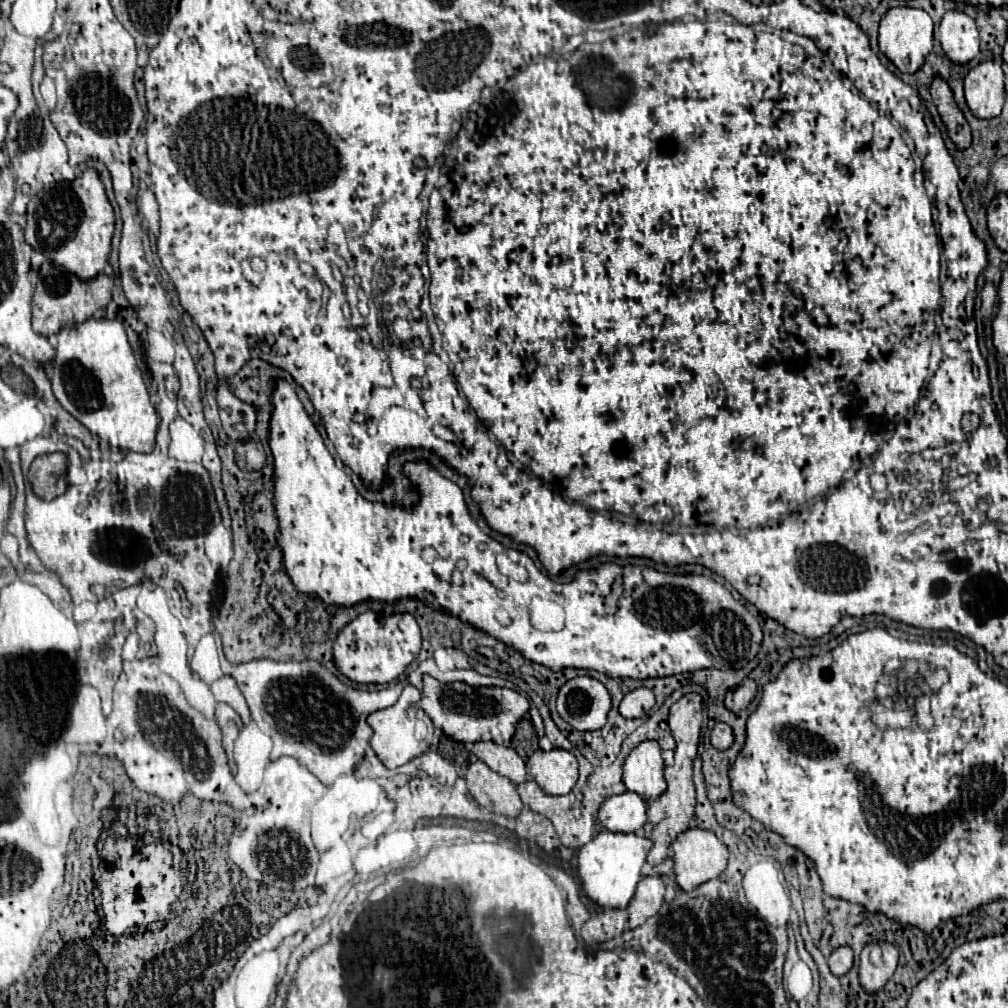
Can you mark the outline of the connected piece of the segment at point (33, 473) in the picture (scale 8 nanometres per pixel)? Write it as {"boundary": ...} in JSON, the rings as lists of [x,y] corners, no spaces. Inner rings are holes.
{"boundary":[[[56,451],[36,457],[28,471],[28,479],[32,483],[34,493],[50,501],[68,489],[66,471],[68,471],[68,457]]]}

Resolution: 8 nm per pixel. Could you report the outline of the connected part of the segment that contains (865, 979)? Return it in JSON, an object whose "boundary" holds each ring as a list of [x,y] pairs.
{"boundary":[[[872,941],[860,953],[860,983],[868,993],[882,989],[898,967],[898,949],[888,941]]]}

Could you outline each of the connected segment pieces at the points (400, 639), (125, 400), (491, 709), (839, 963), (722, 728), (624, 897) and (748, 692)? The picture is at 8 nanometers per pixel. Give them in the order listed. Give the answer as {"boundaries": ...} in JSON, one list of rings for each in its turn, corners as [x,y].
{"boundaries":[[[[364,611],[344,631],[340,631],[334,643],[334,663],[336,667],[356,683],[390,683],[418,657],[422,649],[420,627],[410,613],[378,615],[374,611]]],[[[92,317],[80,325],[60,329],[52,391],[60,405],[84,427],[100,439],[116,443],[122,451],[148,453],[156,445],[160,417],[150,403],[150,393],[120,321]]],[[[424,675],[424,689],[420,707],[440,727],[448,737],[462,743],[494,741],[498,745],[508,745],[516,723],[528,711],[528,701],[518,691],[508,687],[470,687],[466,683],[440,683],[438,679]]],[[[848,945],[834,949],[832,955],[830,955],[830,969],[832,969],[832,973],[834,975],[848,973],[850,967],[852,967],[852,959],[854,959],[854,953],[852,953],[852,949]]],[[[716,723],[710,735],[710,743],[714,749],[728,749],[734,743],[734,733],[732,727],[726,723]]],[[[600,831],[578,853],[578,875],[586,895],[602,907],[626,907],[636,891],[650,847],[652,841],[644,833]]],[[[744,679],[738,687],[734,687],[734,689],[730,689],[728,693],[726,693],[726,707],[730,709],[730,711],[742,711],[742,709],[746,709],[748,705],[750,705],[750,701],[754,699],[754,695],[756,695],[756,691],[758,691],[758,687],[756,687],[756,681],[754,679]]]]}

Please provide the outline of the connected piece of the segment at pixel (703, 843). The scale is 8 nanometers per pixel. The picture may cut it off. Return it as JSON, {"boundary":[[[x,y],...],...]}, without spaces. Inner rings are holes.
{"boundary":[[[700,827],[682,831],[672,843],[676,881],[684,891],[718,877],[728,863],[728,847],[712,833]]]}

